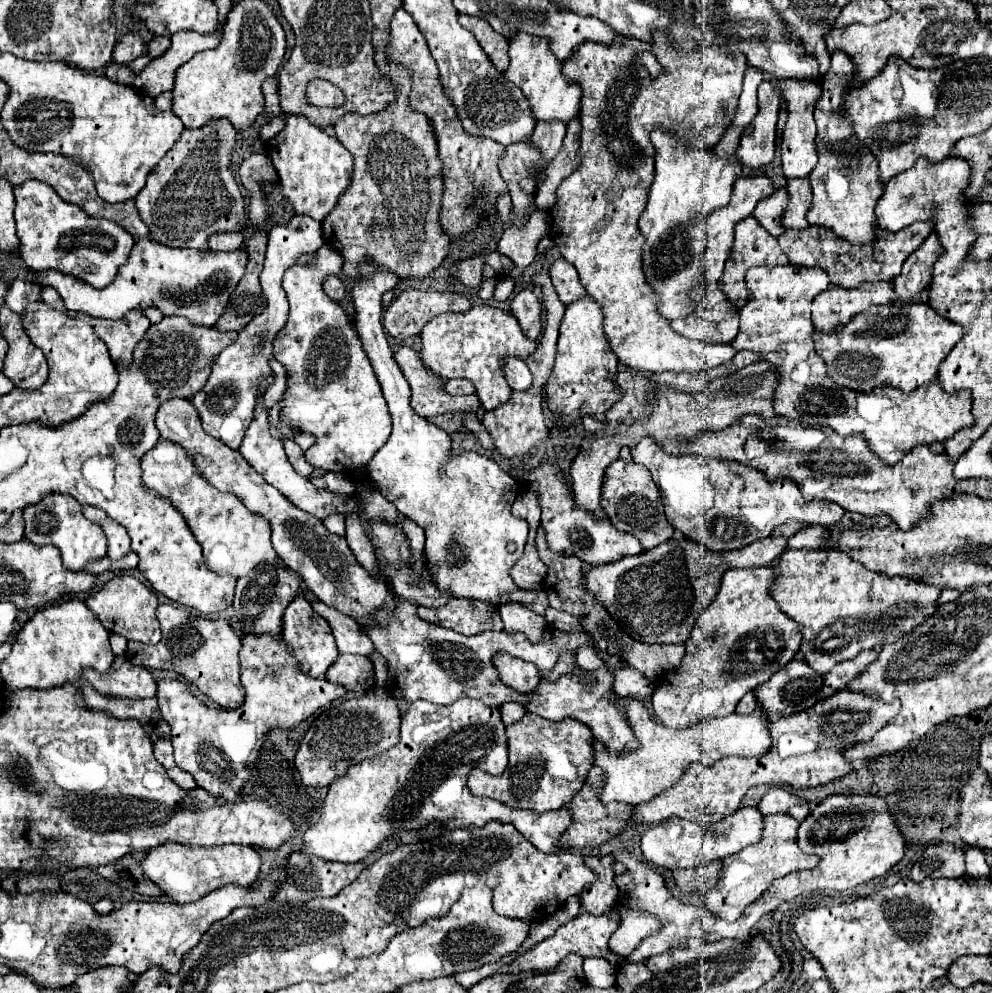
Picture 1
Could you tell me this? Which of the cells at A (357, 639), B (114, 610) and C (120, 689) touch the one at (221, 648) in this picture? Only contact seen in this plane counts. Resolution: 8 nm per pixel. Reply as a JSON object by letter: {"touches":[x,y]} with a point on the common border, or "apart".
{"A":"apart","B":{"touches":[160,631]},"C":{"touches":[135,663]}}

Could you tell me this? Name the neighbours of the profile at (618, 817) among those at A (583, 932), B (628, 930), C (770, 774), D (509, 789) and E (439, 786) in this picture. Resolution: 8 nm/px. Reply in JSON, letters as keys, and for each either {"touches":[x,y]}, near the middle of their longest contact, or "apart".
{"A":"apart","B":"apart","C":{"touches":[629,816]},"D":{"touches":[581,786]},"E":{"touches":[566,829]}}

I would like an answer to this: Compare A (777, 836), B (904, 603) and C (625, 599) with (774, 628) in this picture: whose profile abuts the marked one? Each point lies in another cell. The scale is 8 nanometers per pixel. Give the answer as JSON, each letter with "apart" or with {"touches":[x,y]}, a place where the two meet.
{"A":"apart","B":{"touches":[783,611]},"C":{"touches":[719,588]}}

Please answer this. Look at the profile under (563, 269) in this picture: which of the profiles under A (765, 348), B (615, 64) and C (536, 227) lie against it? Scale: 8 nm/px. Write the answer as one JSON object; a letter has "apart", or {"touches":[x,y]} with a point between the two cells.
{"A":"apart","B":{"touches":[577,273]},"C":"apart"}

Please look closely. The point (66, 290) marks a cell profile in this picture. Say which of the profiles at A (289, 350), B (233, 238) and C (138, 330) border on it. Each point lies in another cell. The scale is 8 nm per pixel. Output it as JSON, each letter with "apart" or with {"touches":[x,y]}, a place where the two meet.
{"A":"apart","B":{"touches":[227,251]},"C":{"touches":[109,318]}}

